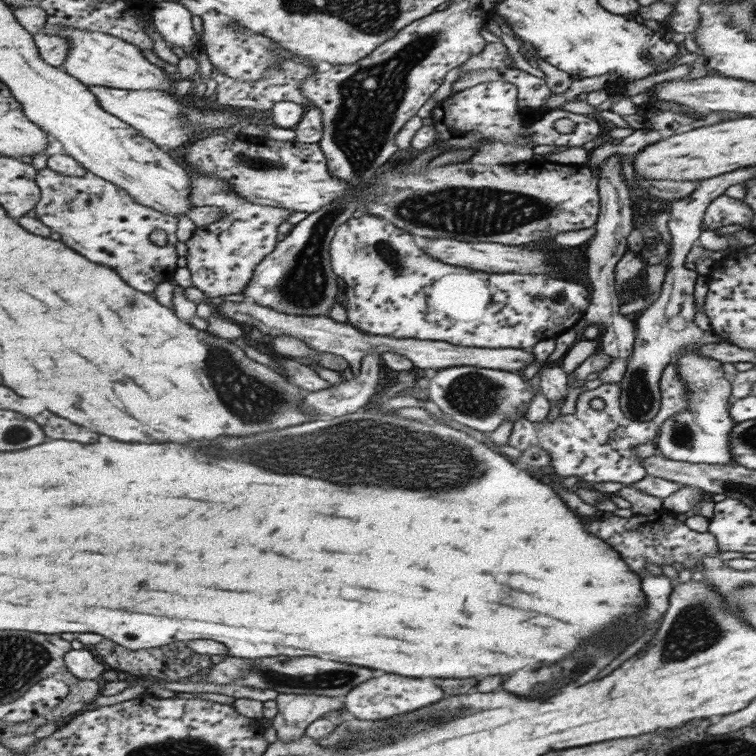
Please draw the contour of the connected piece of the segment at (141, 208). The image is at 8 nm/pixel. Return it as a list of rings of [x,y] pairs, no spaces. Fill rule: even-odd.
[[[45,167],[38,172],[36,180],[42,190],[42,197],[35,208],[36,216],[43,221],[51,231],[60,235],[59,242],[76,249],[93,264],[101,264],[105,268],[111,268],[123,282],[128,281],[129,288],[136,288],[141,292],[153,294],[159,284],[169,282],[175,276],[179,254],[175,250],[178,240],[179,217],[167,215],[157,211],[149,205],[141,204],[120,185],[113,184],[100,176],[87,172],[85,176],[63,176],[55,170]],[[155,230],[164,230],[167,235],[167,244],[157,246],[151,242],[151,234]]]

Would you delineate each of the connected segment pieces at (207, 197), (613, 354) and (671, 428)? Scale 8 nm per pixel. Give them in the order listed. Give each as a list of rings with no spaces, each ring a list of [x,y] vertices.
[[[190,166],[186,167],[186,172],[193,180],[193,204],[197,207],[217,206],[227,214],[213,224],[198,226],[194,236],[186,243],[188,252],[185,257],[191,272],[191,286],[215,298],[241,294],[252,282],[261,261],[280,244],[282,236],[279,234],[279,226],[291,218],[293,210],[251,203],[233,191],[225,179],[206,176]]]
[[[612,155],[600,168],[600,195],[601,214],[596,224],[596,234],[589,240],[586,250],[588,262],[588,277],[593,286],[592,303],[586,312],[584,319],[591,325],[603,324],[605,333],[602,335],[601,352],[609,355],[613,360],[605,369],[599,372],[602,384],[618,384],[624,379],[628,369],[629,357],[632,353],[633,341],[635,341],[634,323],[625,315],[619,313],[619,298],[617,298],[615,270],[617,264],[625,253],[630,251],[627,236],[633,230],[633,212],[631,211],[631,199],[625,176],[621,172],[620,155]]]
[[[699,343],[685,345],[680,348],[681,353],[673,357],[677,372],[680,373],[684,388],[689,394],[689,406],[665,419],[661,432],[657,435],[655,446],[659,454],[669,460],[681,460],[691,464],[701,462],[733,465],[733,453],[729,447],[729,430],[736,422],[729,417],[731,377],[725,377],[719,361],[693,351],[700,345]]]

